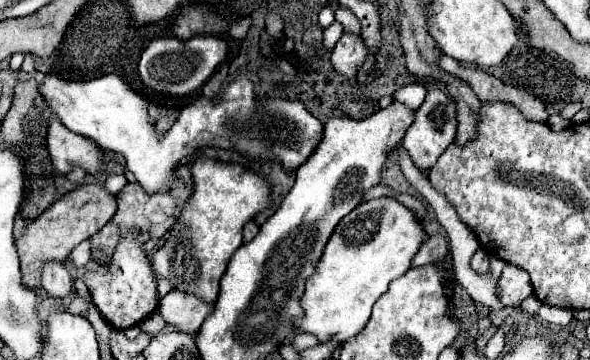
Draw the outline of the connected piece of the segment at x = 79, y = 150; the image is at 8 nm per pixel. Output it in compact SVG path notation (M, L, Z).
M54 119L48 127L46 149L52 165L60 173L68 173L72 165L80 165L86 169L86 173L92 173L92 175L102 171L104 161L96 145L90 143L90 139L66 129L58 119Z

